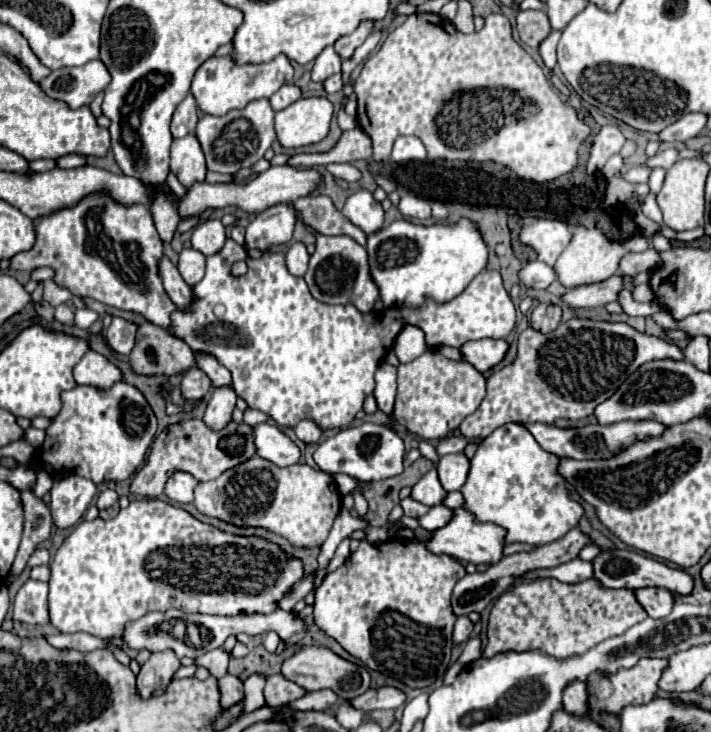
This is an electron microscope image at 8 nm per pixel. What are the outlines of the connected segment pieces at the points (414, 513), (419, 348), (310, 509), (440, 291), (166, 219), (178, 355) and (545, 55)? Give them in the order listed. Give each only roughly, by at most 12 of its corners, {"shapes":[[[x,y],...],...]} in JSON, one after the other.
{"shapes":[[[410,496],[400,501],[404,515],[421,517],[430,507]],[[407,324],[397,334],[391,352],[401,364],[427,350],[419,326]],[[253,456],[197,484],[201,514],[325,542],[333,476]],[[467,218],[367,236],[385,308],[449,302],[487,268]],[[157,194],[149,209],[163,242],[179,224],[173,196]],[[81,298],[99,314],[139,324],[129,366],[139,376],[177,376],[195,364],[183,340],[139,314]],[[561,32],[551,34],[541,42],[541,54],[545,66],[557,64],[557,50]]]}

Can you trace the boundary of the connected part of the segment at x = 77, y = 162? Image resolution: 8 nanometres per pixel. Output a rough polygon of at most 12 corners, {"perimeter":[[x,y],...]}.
{"perimeter":[[75,154],[63,156],[57,160],[61,168],[79,168],[87,160]]}

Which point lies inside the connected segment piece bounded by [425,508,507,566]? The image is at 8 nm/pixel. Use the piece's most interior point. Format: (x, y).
(464, 538)

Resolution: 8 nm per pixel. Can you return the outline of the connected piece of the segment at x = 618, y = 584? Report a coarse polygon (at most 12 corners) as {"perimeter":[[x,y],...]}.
{"perimeter":[[607,550],[595,578],[607,588],[693,592],[681,568],[631,550]]}

